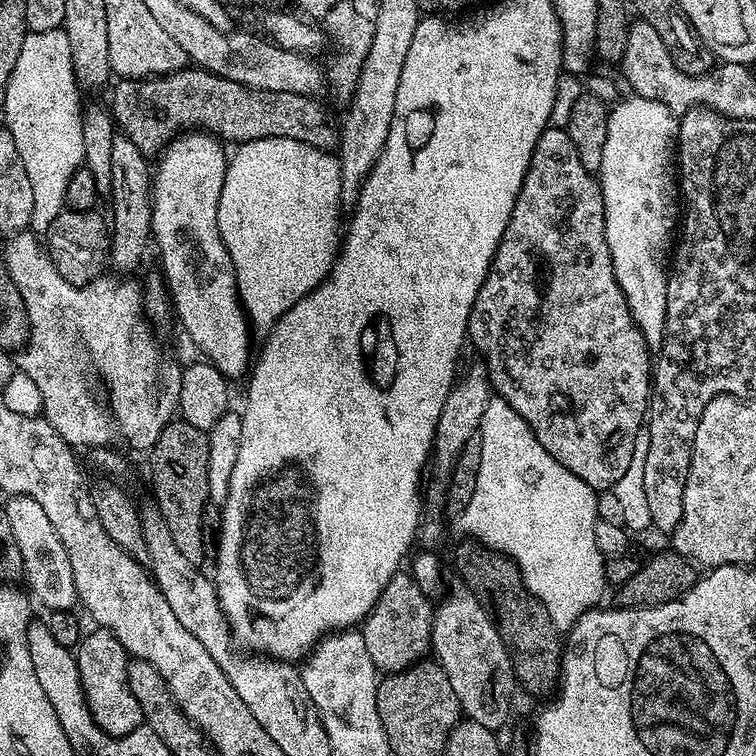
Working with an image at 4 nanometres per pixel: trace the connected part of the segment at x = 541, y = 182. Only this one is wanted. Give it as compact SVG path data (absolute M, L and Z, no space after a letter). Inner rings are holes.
M545 128L543 134L532 151L532 161L528 167L526 178L522 182L522 190L514 202L514 210L510 214L510 222L498 242L498 250L492 259L490 270L482 282L476 295L474 306L468 319L467 339L481 352L482 363L488 367L488 381L492 383L495 395L502 397L524 421L530 426L534 438L542 442L542 446L570 474L582 478L590 487L597 490L612 490L615 483L625 474L630 463L631 450L634 447L634 436L645 423L650 407L650 349L644 343L640 328L630 314L630 306L614 278L614 266L610 258L610 246L606 246L606 222L604 221L604 199L599 179L582 166L582 158L578 158L578 150L574 150L574 142L570 142L567 131L562 128Z

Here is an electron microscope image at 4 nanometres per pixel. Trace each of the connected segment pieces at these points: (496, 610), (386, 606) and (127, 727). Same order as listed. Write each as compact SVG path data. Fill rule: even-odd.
M461 539L456 548L456 572L461 576L463 587L467 588L480 605L488 609L494 626L512 659L512 672L521 689L544 696L557 687L560 678L562 655L562 632L550 622L546 606L530 594L520 576L520 569L508 556L487 548L478 540Z
M404 570L392 575L362 621L366 650L370 654L370 662L374 662L377 670L384 674L401 672L429 655L432 647L433 611L433 601L419 588L413 575Z
M99 626L93 629L93 632L85 631L81 635L80 642L74 649L84 697L94 722L107 736L125 736L144 724L142 706L138 706L138 698L134 698L128 681L130 657L122 642L118 642L118 638L110 634L110 630Z

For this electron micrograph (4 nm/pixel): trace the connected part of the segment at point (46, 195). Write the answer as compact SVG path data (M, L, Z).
M64 29L28 32L6 89L5 118L2 124L14 138L14 146L18 146L22 166L26 166L26 178L30 178L30 186L34 186L31 224L45 224L49 227L54 218L58 218L58 214L65 211L66 182L70 182L70 178L84 163L80 95L82 89L74 74L70 38L66 38Z

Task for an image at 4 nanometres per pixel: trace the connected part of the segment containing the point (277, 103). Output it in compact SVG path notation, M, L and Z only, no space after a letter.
M185 66L170 76L149 76L142 80L120 78L115 82L116 85L111 85L110 105L115 127L147 158L163 153L185 130L204 129L221 141L236 140L237 145L262 138L294 138L312 150L332 150L338 144L337 125L332 125L319 99L311 96L247 88L195 66Z

